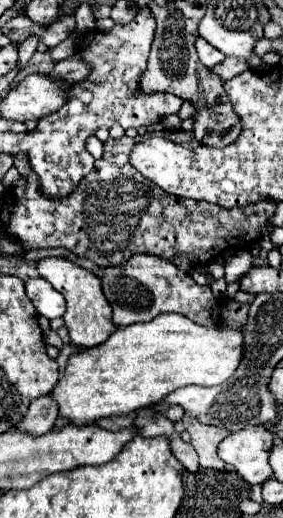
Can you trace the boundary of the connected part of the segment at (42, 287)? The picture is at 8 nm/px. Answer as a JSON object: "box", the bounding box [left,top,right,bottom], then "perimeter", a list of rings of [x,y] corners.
{"box":[26,279,66,319],"perimeter":[[[28,279],[26,295],[36,307],[36,311],[48,319],[62,317],[66,311],[64,297],[46,281],[46,279]]]}

